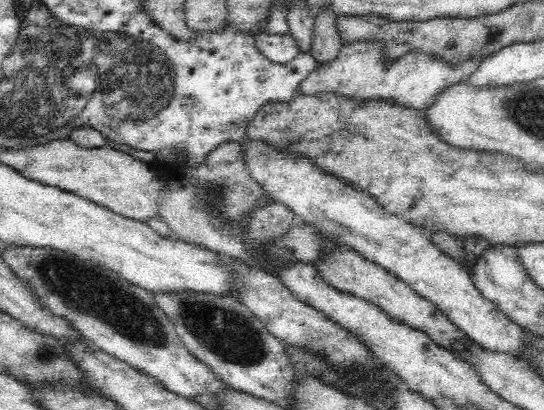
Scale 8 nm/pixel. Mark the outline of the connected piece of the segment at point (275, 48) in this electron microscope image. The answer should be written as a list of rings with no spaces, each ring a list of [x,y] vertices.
[[[263,31],[256,36],[256,46],[261,53],[277,64],[286,64],[300,55],[295,38],[287,31],[285,34],[268,34]]]

